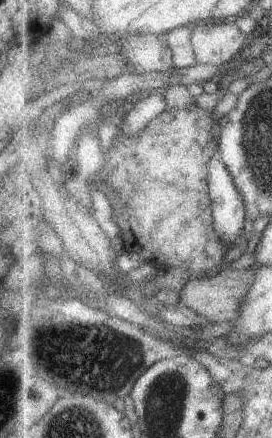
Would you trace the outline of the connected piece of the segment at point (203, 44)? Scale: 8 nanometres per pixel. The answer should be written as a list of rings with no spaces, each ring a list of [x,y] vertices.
[[[237,21],[230,22],[206,22],[197,24],[193,29],[193,41],[200,63],[210,63],[213,65],[223,65],[230,62],[246,48],[251,35],[244,32],[239,27]]]

